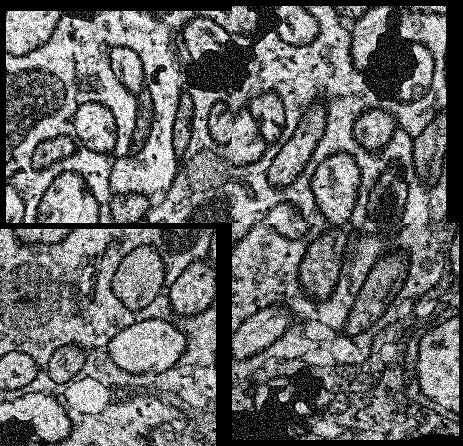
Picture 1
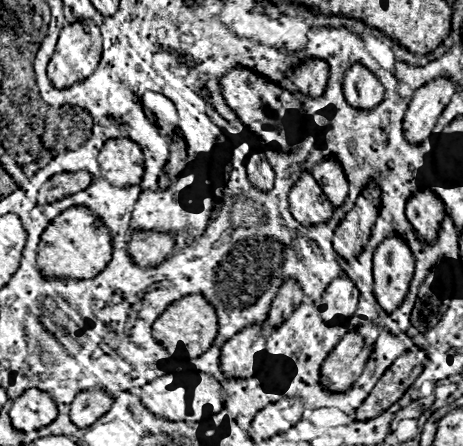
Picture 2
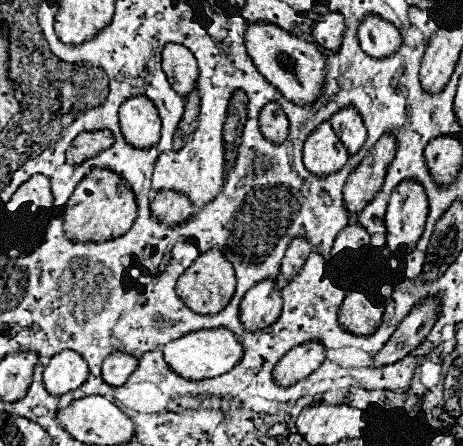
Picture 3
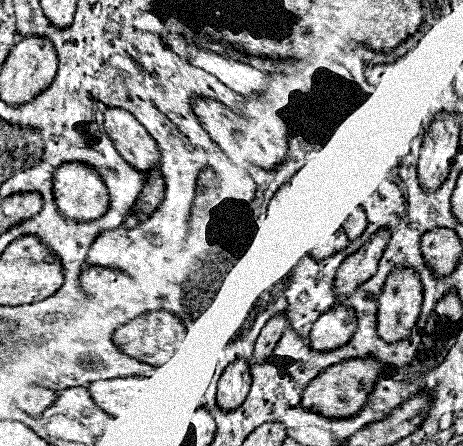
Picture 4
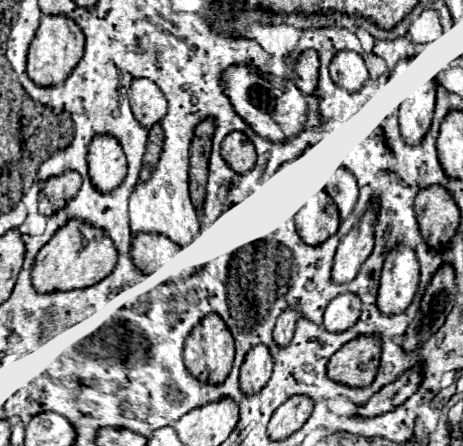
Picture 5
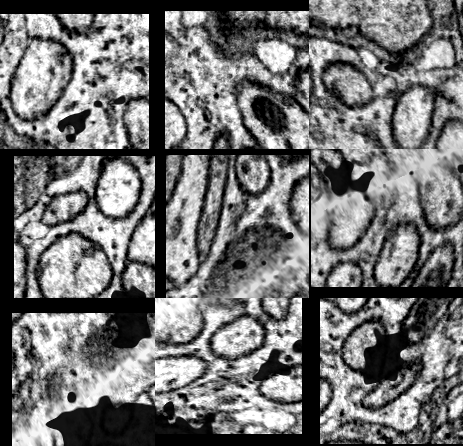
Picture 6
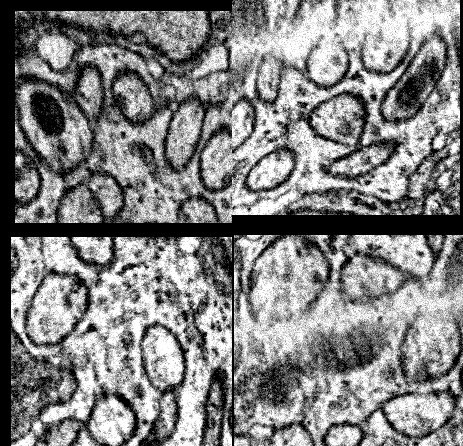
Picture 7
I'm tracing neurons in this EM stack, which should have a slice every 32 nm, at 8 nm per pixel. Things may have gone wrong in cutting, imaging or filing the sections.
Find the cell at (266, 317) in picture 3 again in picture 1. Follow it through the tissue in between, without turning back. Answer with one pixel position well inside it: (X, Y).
(192, 292)

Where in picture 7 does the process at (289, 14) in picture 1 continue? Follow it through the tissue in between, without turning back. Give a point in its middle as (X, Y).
(131, 93)

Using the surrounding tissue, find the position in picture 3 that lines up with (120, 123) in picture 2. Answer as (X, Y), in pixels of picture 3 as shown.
(138, 77)

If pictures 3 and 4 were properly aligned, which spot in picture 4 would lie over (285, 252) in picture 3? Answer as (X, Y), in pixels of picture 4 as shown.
(263, 326)

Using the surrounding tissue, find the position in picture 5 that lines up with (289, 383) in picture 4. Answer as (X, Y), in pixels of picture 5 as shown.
(314, 357)

